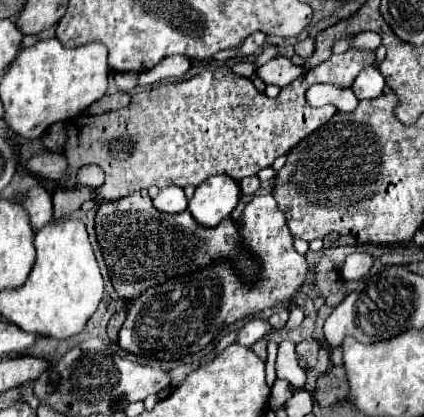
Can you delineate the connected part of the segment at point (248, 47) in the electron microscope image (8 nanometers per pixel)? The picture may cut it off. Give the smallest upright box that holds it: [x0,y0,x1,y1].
[216,32,266,60]

